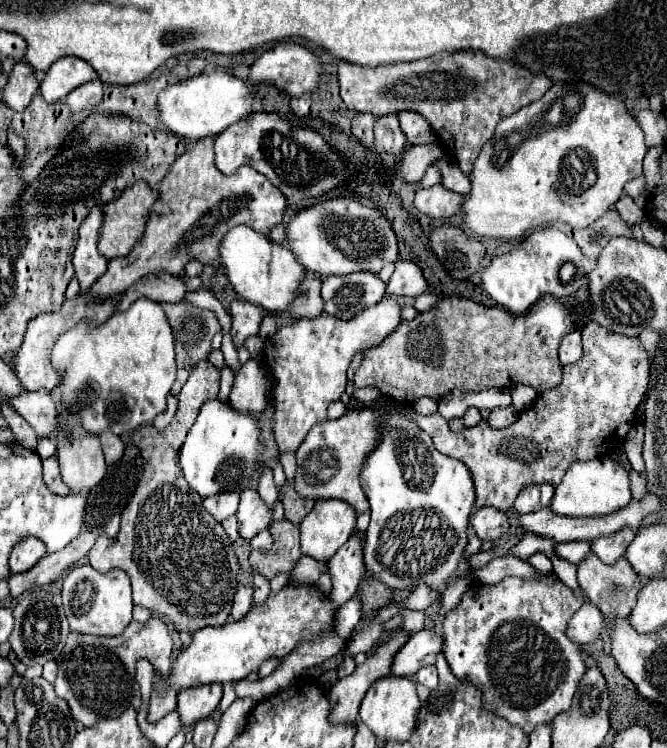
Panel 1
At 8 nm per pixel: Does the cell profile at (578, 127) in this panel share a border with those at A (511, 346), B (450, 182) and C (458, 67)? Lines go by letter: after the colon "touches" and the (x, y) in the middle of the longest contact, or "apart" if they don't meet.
A: apart
B: touches (470, 185)
C: touches (501, 119)

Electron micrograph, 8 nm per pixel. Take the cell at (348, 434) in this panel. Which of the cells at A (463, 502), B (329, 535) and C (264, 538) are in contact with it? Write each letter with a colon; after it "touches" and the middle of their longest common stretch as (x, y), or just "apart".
A: touches (365, 460)
B: touches (339, 499)
C: apart

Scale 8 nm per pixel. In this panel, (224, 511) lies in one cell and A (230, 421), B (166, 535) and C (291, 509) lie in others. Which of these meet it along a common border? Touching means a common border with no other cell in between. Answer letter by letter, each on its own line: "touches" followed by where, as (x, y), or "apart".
A: touches (221, 492)
B: touches (209, 512)
C: apart

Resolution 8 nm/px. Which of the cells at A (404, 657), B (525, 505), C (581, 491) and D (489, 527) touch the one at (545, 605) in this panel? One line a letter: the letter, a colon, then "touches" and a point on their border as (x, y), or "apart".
A: touches (442, 642)
B: apart
C: apart
D: apart

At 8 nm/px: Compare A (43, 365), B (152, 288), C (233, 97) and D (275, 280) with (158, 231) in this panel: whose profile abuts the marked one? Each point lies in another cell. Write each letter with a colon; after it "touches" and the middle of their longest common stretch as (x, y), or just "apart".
A: touches (98, 301)
B: touches (150, 275)
C: touches (203, 138)
D: touches (229, 230)

